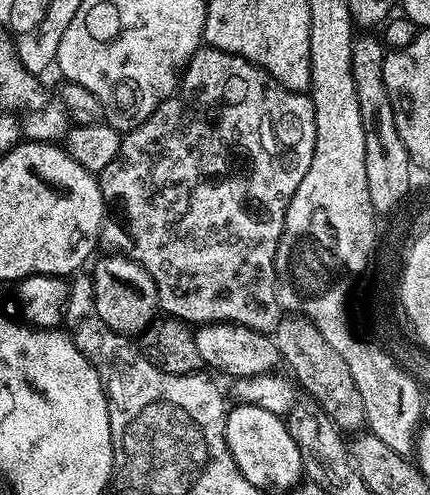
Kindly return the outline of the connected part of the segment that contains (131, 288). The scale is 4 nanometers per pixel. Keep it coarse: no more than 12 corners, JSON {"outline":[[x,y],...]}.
{"outline":[[118,254],[91,266],[95,312],[140,336],[159,314],[155,280]]}

